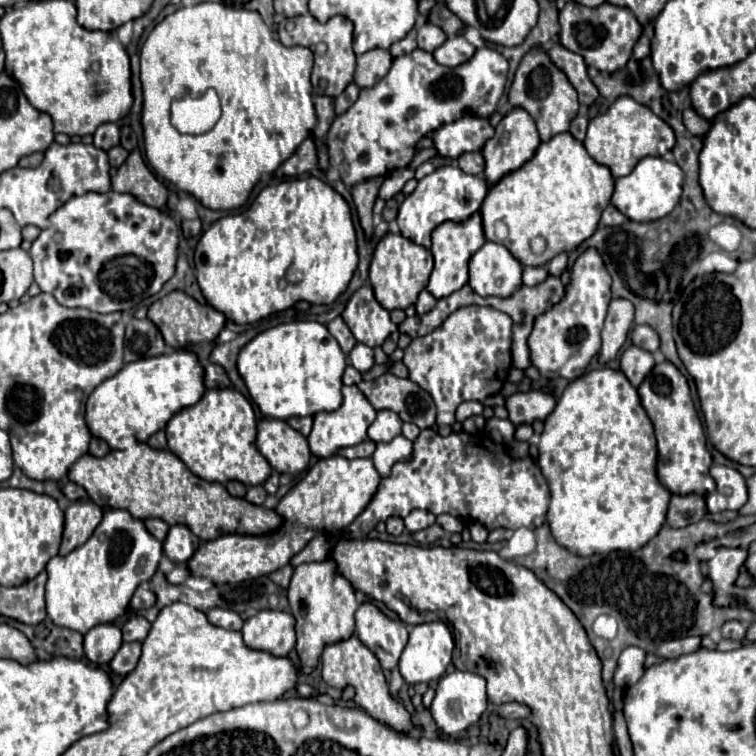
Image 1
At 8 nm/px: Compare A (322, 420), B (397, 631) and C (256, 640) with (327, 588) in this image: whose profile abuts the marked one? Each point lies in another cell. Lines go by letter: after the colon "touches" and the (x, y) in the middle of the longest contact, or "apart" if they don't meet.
A: apart
B: touches (354, 618)
C: touches (294, 625)

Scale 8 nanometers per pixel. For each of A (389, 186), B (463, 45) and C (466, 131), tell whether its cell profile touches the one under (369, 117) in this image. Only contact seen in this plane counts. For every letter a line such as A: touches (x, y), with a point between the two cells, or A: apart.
A: touches (396, 169)
B: touches (448, 65)
C: touches (455, 121)

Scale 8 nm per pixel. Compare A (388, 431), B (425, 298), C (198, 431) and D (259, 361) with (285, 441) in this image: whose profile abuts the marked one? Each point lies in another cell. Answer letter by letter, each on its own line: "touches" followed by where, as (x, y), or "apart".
A: apart
B: apart
C: touches (259, 450)
D: touches (275, 417)

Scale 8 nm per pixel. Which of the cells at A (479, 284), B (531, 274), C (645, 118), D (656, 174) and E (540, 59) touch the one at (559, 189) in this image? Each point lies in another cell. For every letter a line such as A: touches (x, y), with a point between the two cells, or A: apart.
A: touches (507, 249)
B: touches (534, 265)
C: touches (597, 161)
D: touches (613, 190)
E: touches (554, 135)

